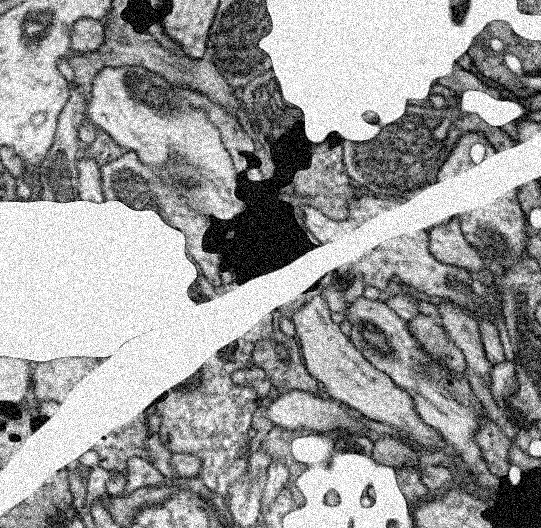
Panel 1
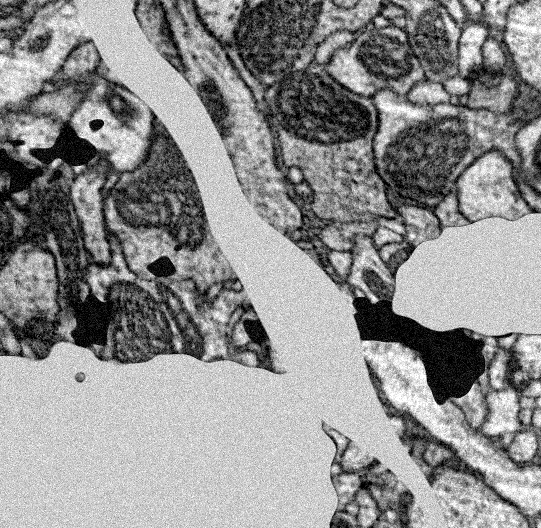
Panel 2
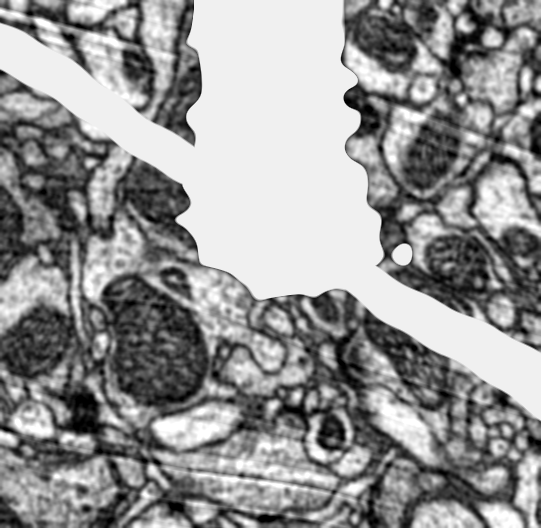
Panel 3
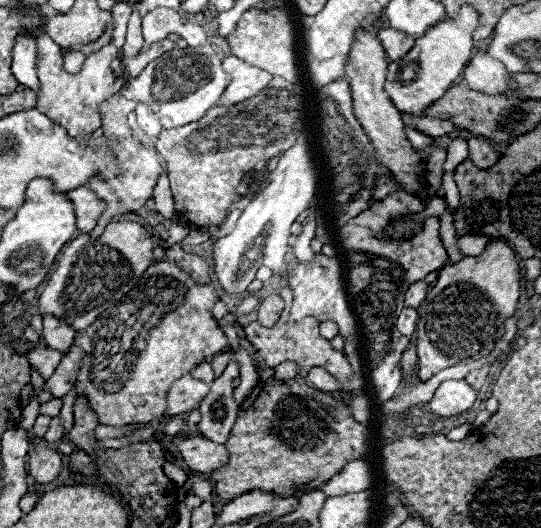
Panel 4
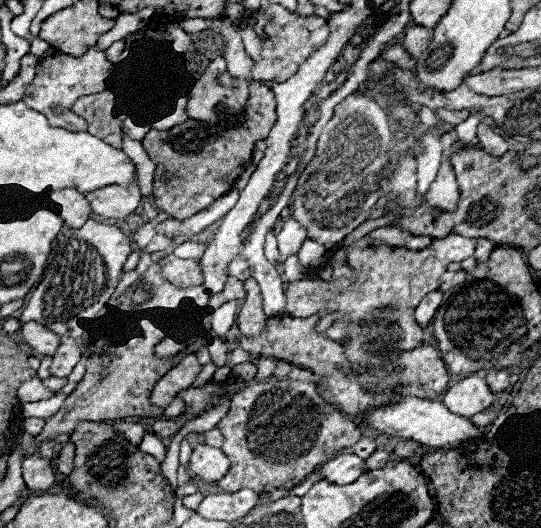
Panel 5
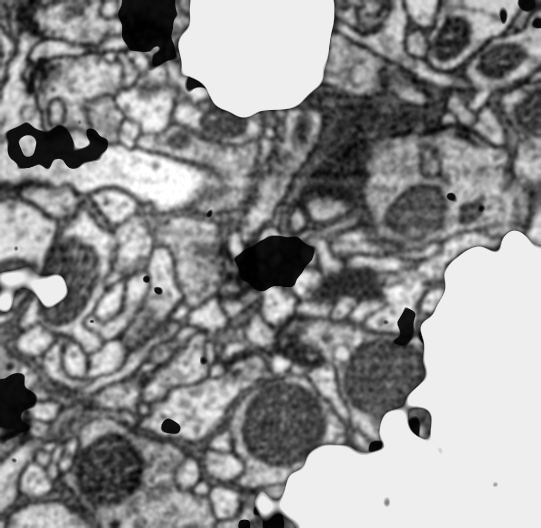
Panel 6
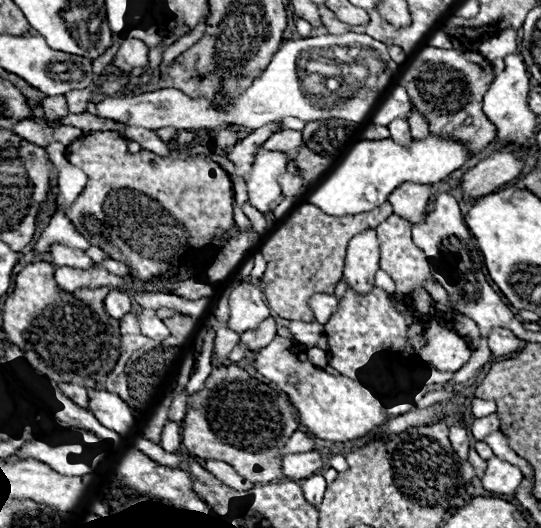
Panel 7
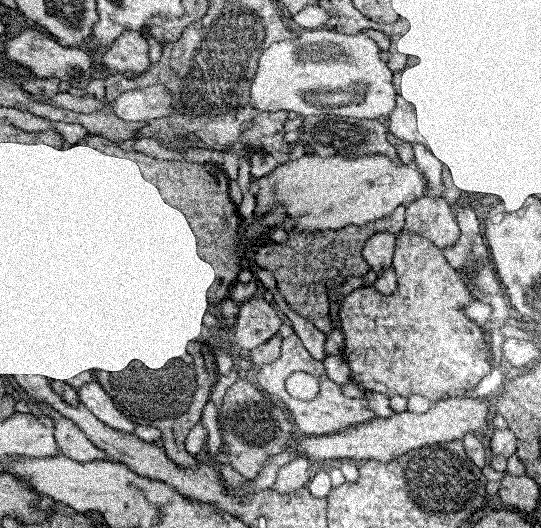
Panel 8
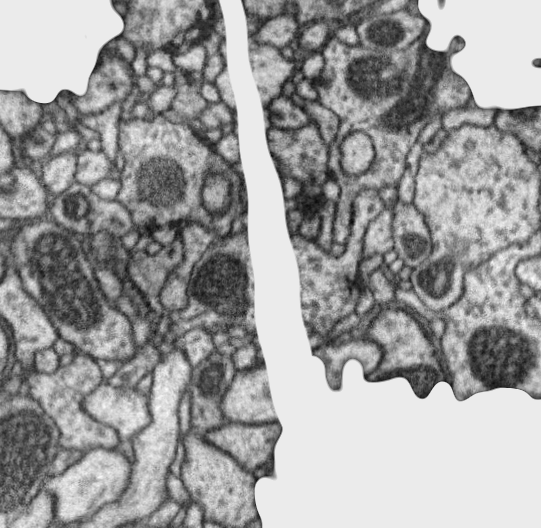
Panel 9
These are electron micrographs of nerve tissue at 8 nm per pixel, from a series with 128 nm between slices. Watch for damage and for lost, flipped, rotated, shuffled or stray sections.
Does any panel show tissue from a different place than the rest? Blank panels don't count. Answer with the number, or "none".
9

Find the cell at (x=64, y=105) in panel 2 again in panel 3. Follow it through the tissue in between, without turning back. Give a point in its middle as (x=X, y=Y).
(x=17, y=107)

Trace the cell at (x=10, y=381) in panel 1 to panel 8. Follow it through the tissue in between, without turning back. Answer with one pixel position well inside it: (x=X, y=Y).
(x=92, y=395)

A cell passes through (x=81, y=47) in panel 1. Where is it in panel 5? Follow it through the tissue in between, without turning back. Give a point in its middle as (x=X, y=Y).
(x=416, y=39)

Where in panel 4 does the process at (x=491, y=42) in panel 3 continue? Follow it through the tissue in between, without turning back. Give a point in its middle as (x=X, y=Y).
(x=73, y=60)

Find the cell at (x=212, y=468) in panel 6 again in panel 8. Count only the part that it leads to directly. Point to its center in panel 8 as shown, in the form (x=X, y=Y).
(x=293, y=477)

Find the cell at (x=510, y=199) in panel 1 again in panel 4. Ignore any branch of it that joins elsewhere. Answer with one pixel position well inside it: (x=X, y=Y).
(x=27, y=246)

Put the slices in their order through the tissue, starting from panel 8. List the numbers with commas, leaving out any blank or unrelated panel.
8, 7, 6, 5, 4, 3, 2, 1

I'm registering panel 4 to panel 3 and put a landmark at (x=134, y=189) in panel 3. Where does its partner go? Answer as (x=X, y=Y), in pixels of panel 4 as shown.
(x=374, y=178)

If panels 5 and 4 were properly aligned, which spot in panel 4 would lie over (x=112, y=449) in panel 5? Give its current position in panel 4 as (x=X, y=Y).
(x=122, y=448)

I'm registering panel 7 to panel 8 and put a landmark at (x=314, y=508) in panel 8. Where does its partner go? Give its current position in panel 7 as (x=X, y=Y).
(x=309, y=504)

